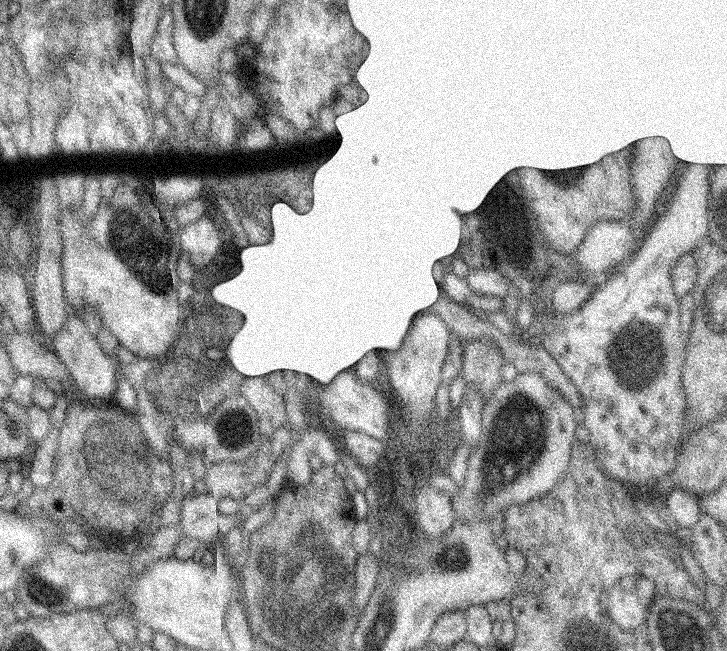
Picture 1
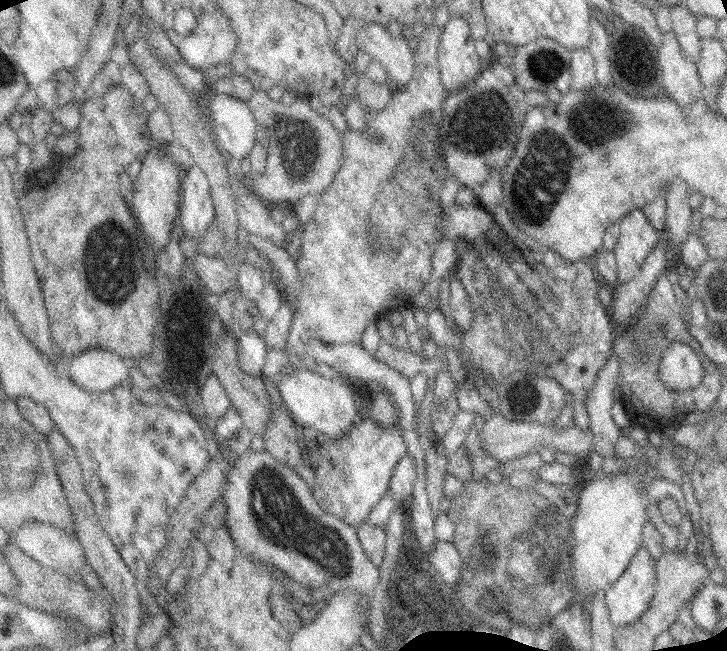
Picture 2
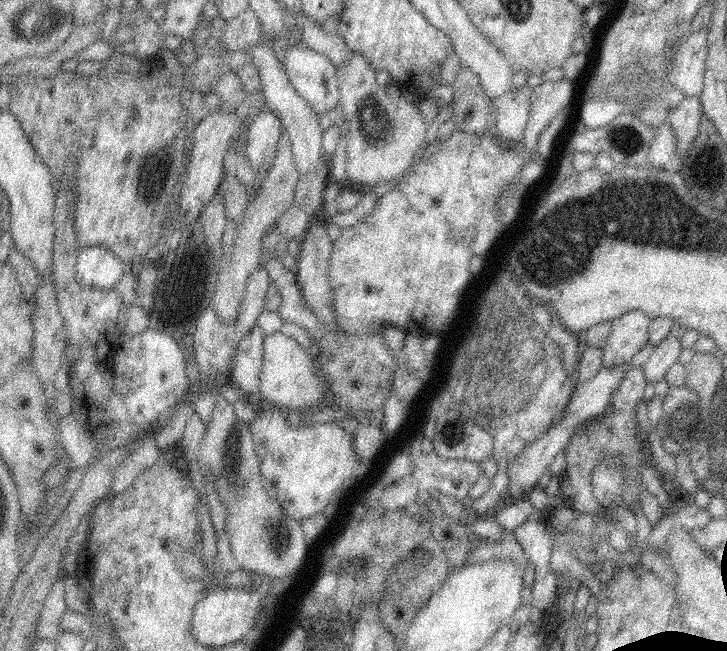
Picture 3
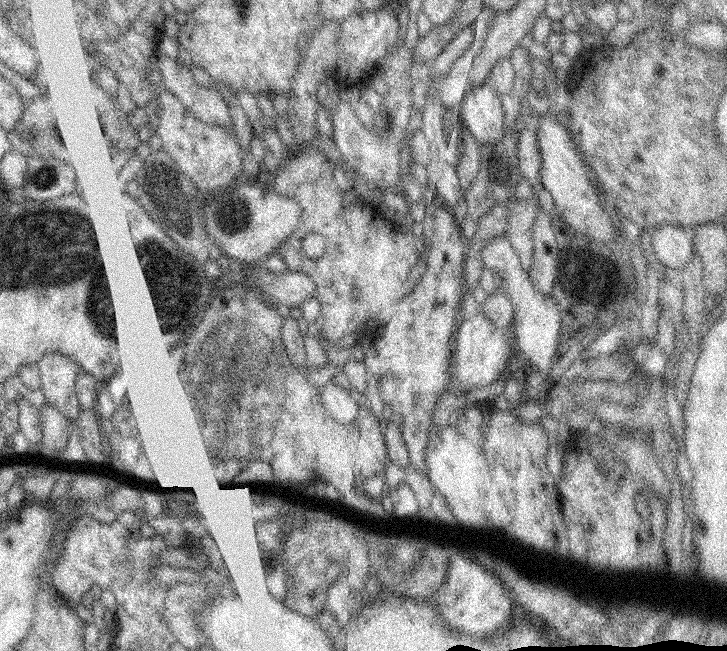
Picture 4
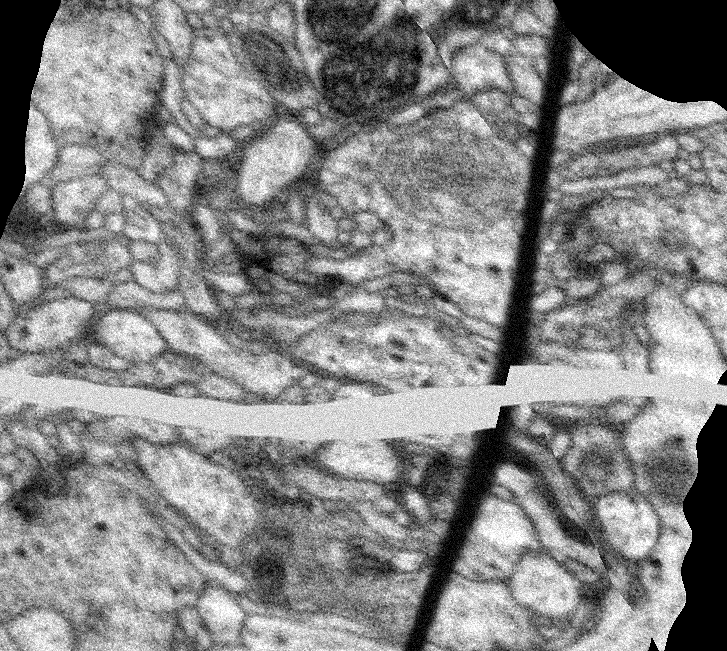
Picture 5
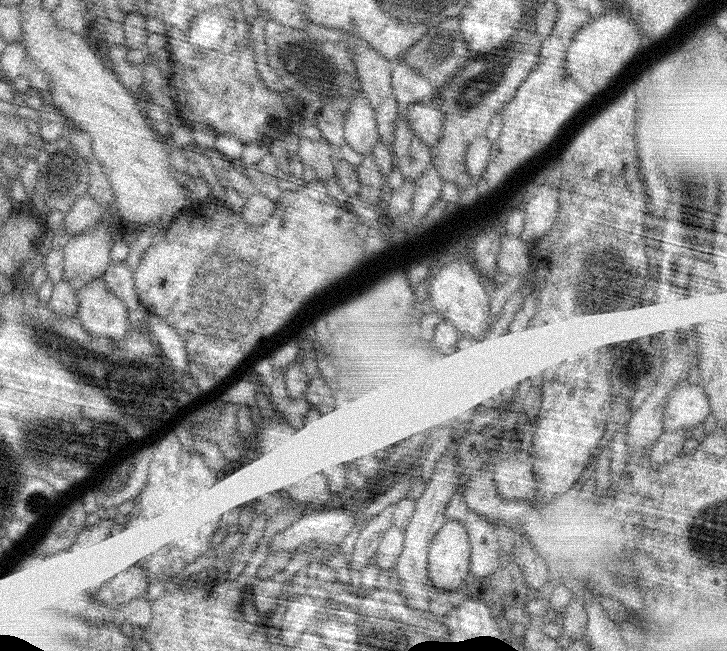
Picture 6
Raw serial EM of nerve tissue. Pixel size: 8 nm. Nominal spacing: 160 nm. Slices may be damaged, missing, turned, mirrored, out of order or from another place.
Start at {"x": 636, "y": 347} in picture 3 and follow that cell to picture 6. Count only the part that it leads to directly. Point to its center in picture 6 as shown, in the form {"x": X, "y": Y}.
{"x": 101, "y": 315}

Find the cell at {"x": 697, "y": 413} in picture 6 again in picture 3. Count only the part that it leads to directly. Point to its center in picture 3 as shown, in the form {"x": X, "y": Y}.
{"x": 100, "y": 267}

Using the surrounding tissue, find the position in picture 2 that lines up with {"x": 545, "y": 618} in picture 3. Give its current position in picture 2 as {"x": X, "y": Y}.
{"x": 658, "y": 529}

